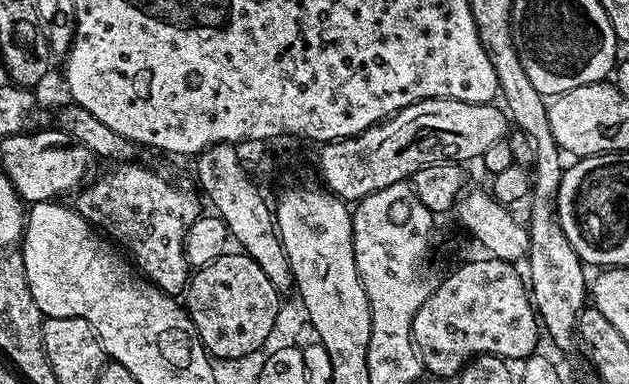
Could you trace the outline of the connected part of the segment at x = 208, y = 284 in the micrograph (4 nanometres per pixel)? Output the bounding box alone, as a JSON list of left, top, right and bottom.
[186,254,282,359]

